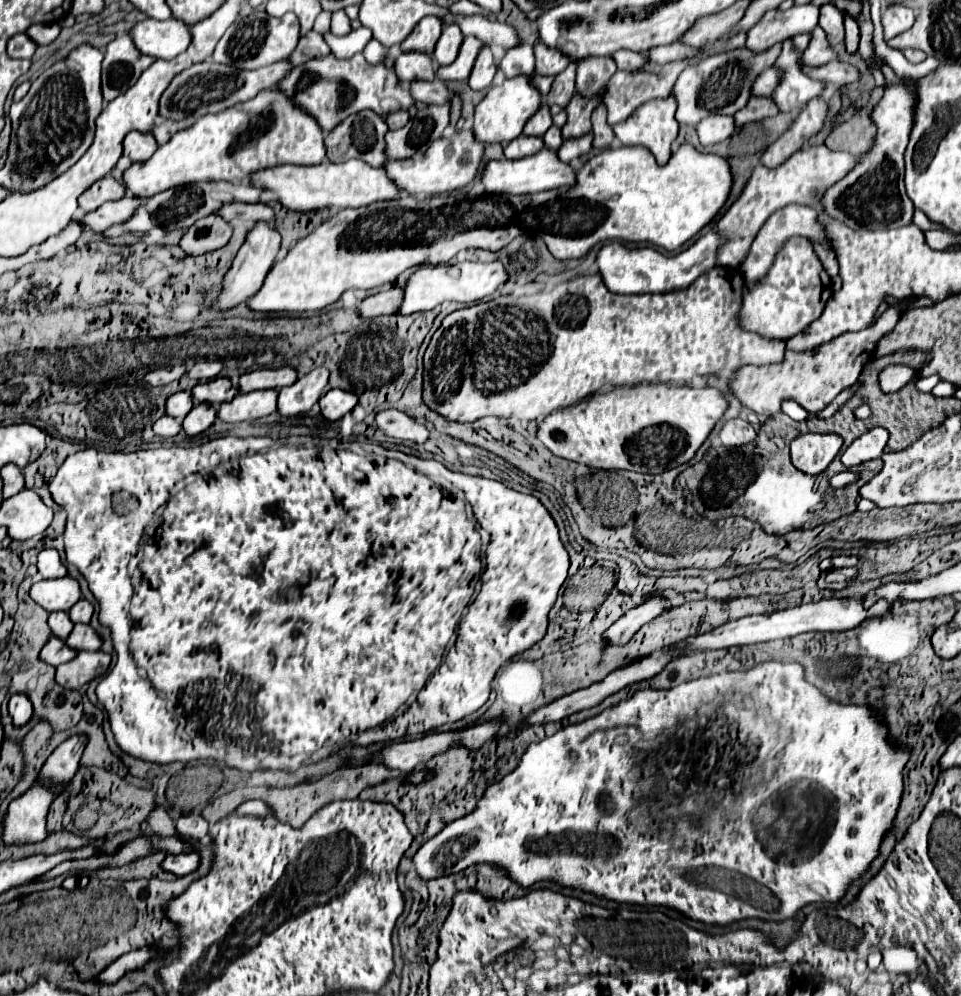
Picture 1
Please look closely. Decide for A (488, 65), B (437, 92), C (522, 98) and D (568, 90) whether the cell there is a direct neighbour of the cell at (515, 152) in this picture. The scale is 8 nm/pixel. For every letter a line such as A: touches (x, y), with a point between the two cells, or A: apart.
A: apart
B: apart
C: touches (513, 139)
D: apart

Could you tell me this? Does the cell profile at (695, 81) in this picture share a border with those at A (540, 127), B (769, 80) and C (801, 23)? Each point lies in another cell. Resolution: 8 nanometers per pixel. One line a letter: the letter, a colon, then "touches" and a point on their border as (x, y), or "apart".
A: apart
B: touches (757, 77)
C: touches (763, 49)

